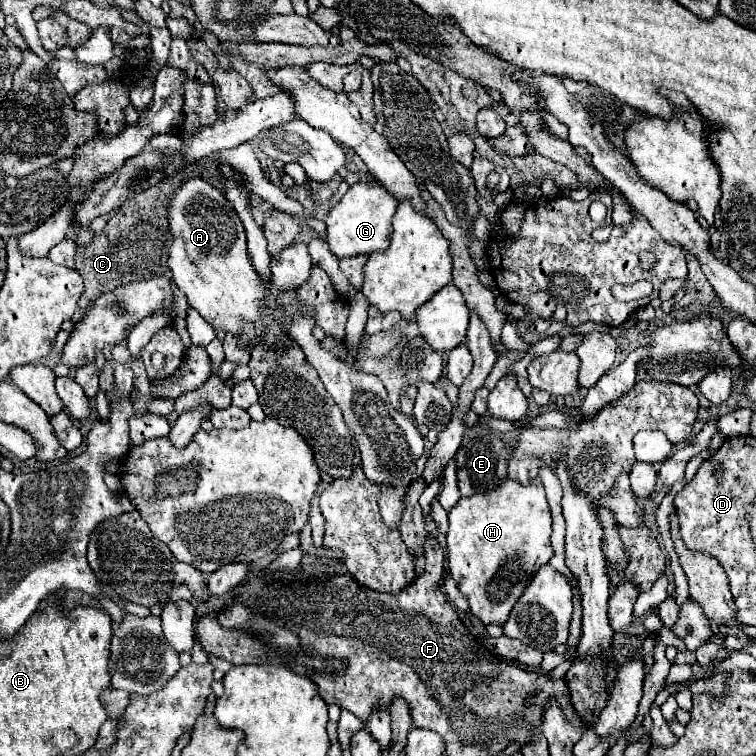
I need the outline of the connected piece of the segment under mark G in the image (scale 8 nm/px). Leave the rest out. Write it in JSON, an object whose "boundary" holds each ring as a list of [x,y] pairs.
{"boundary":[[[369,178],[353,184],[341,202],[327,214],[327,244],[337,258],[381,252],[389,248],[391,218],[397,210],[397,198],[389,194],[379,180]]]}

